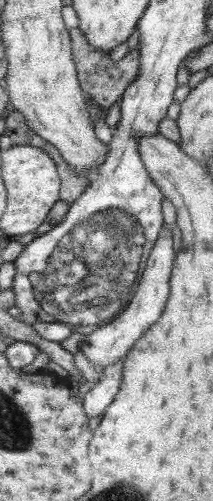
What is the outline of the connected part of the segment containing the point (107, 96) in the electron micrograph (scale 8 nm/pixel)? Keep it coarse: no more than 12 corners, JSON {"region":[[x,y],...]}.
{"region":[[71,29],[81,88],[105,118],[140,74],[140,46],[114,61]]}

